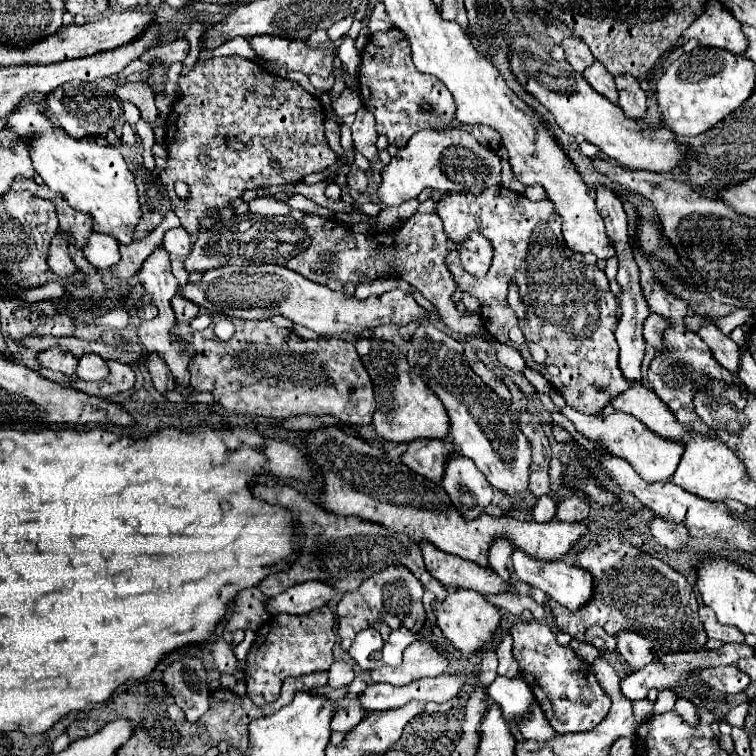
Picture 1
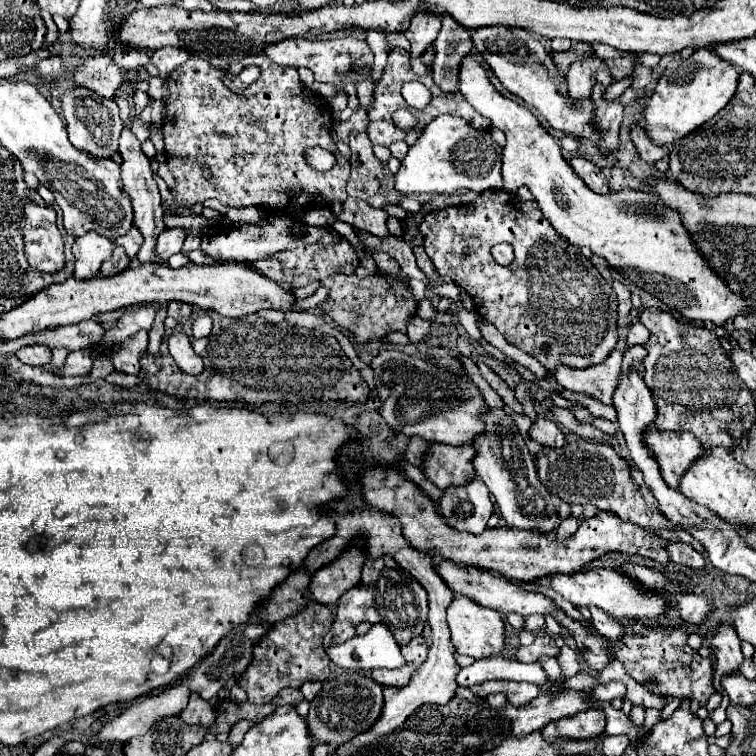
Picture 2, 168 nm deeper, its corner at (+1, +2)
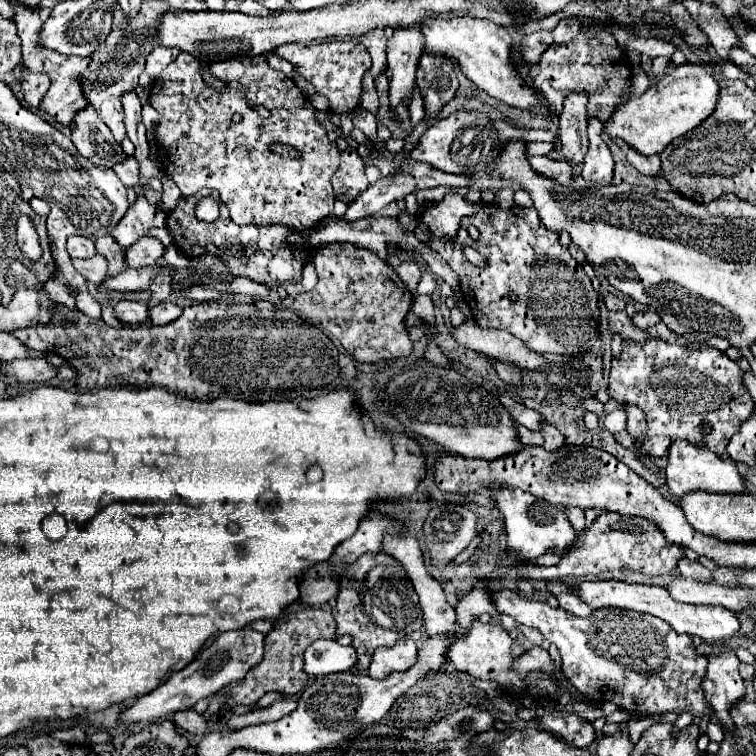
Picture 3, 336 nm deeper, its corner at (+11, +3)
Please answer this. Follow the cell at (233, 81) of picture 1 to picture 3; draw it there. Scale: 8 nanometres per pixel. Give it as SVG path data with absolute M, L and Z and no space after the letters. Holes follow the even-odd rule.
M180 53L152 83L150 91L150 105L160 113L156 125L158 161L162 163L164 173L180 187L182 195L190 197L202 189L218 191L236 225L286 225L304 231L330 217L336 200L330 179L338 169L340 151L336 143L328 139L326 129L316 121L316 109L308 97L298 91L292 79L270 69L266 57L218 61L212 73L228 81L226 91L216 93L208 89L198 73L198 61L188 53ZM274 143L294 145L304 159L280 159L280 155L272 151Z

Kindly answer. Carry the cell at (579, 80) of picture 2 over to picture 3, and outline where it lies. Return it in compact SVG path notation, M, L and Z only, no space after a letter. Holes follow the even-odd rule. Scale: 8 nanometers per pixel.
M574 91L574 93L566 95L562 113L558 115L562 153L568 161L572 161L576 165L582 165L582 159L586 155L586 149L588 149L586 103L588 103L588 93Z

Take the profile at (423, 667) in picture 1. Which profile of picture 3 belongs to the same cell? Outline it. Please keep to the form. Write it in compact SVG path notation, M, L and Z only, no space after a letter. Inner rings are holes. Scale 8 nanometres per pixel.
M402 637L394 647L380 647L374 651L368 675L372 675L372 679L386 679L392 671L408 671L416 659L416 643L410 637Z

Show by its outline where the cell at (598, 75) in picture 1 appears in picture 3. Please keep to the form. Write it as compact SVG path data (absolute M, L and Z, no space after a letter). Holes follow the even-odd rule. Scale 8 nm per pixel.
M588 119L588 153L582 165L582 177L592 185L608 185L614 171L612 153L602 141L604 123L600 119Z

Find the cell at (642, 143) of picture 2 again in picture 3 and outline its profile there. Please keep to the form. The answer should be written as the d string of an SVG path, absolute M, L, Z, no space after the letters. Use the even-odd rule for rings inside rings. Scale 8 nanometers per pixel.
M632 147L628 149L626 153L630 165L634 165L640 173L646 173L646 175L658 175L662 169L660 169L660 157L658 155L640 155L638 151L632 151Z

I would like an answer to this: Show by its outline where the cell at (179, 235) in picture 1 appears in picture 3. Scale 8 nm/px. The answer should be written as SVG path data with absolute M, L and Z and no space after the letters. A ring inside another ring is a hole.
M140 237L134 245L126 249L126 263L130 267L146 267L156 265L158 259L164 255L166 247L158 237Z

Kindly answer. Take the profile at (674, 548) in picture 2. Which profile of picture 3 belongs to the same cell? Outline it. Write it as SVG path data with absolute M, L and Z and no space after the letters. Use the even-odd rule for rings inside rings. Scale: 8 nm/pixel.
M686 557L678 561L676 573L684 575L684 577L690 577L690 579L694 579L694 581L702 581L702 583L712 581L712 573L710 573L706 567L702 567L700 563L690 561L690 559L686 559Z

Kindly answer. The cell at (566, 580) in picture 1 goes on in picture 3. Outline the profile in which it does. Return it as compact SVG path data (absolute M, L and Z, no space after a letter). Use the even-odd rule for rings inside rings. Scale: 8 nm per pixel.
M550 581L548 591L552 595L560 595L564 591L576 591L580 599L584 599L592 609L616 607L616 609L648 613L648 615L664 619L676 633L698 635L700 639L708 643L728 639L740 629L740 621L736 619L732 611L724 607L696 607L690 603L680 603L668 595L666 587L658 587L658 585L638 585L638 583L624 583L624 581L582 581L580 585L566 585L562 581Z

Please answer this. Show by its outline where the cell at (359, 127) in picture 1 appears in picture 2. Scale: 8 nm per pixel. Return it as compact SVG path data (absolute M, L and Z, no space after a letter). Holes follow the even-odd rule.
M366 132L350 134L350 164L352 164L352 172L346 184L348 196L360 200L372 198L382 184L384 166L372 154L372 144Z

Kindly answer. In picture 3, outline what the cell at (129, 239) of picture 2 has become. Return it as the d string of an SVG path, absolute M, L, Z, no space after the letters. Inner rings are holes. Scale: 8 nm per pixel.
M110 235L100 237L96 241L96 251L108 259L108 275L118 275L126 267L126 263L124 263L124 251L126 249L120 247L116 243L116 239L112 239Z

